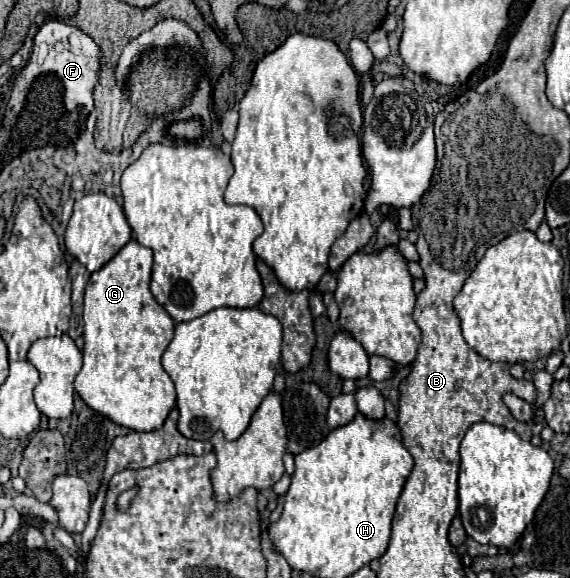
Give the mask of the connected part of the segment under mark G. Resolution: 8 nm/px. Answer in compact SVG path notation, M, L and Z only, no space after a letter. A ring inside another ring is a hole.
M132 239L120 249L120 253L116 253L116 257L112 257L112 261L108 261L108 265L90 275L83 301L83 365L74 381L74 389L88 407L132 431L160 429L170 409L176 405L174 383L160 365L160 357L174 337L176 323L150 293L150 273L152 251Z

